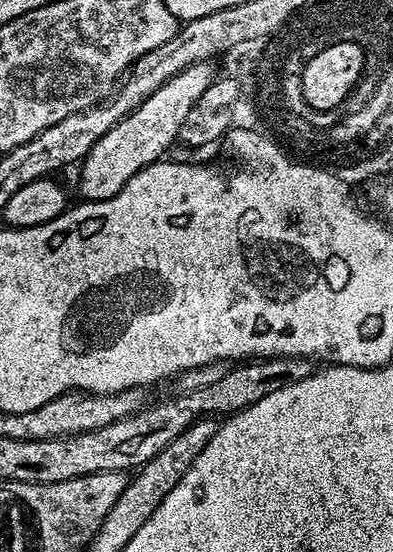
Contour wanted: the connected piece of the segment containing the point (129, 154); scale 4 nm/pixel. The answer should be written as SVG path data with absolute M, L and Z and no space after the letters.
M198 62L181 70L177 76L161 84L161 88L149 95L132 114L109 128L97 144L93 144L78 167L79 194L83 202L105 202L117 196L117 192L121 192L121 188L125 188L131 179L139 177L141 171L160 161L171 145L176 145L181 123L185 121L189 108L197 104L201 92L205 92L213 80L211 68L211 62Z

